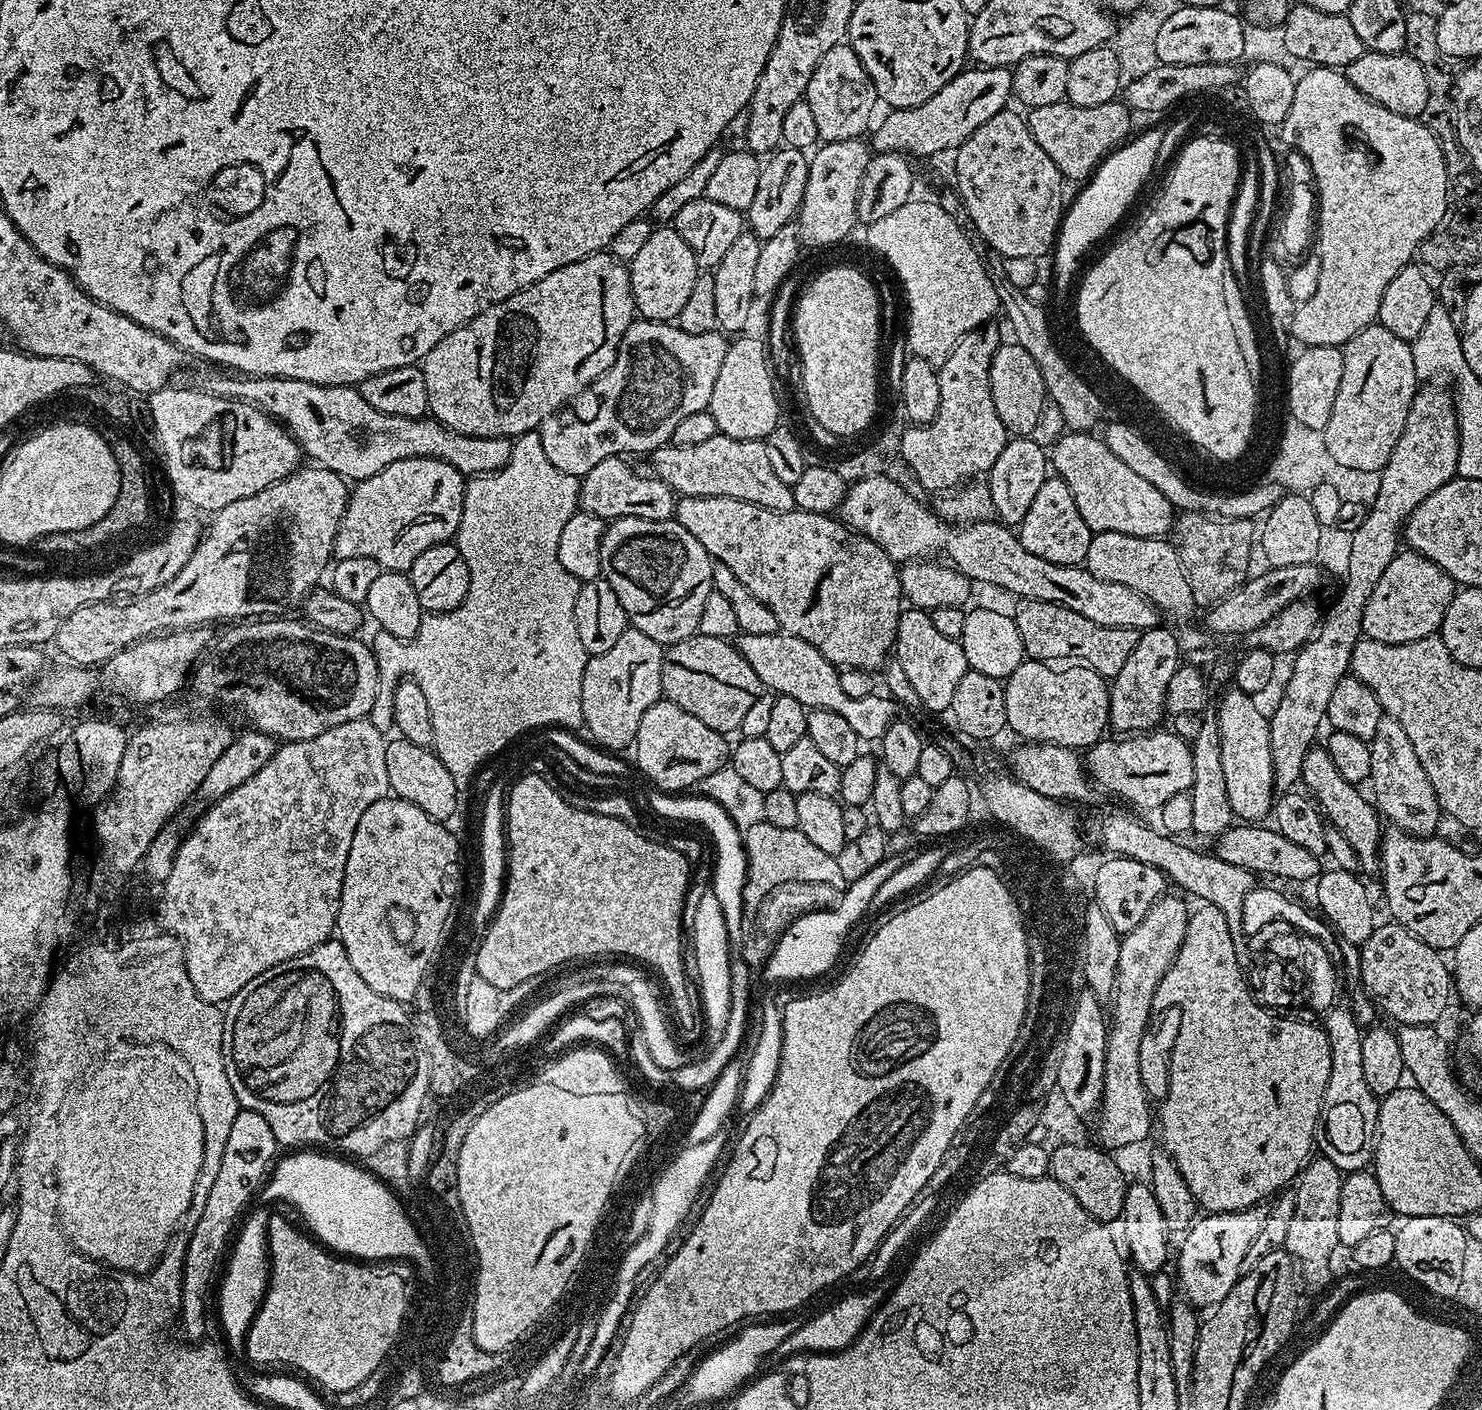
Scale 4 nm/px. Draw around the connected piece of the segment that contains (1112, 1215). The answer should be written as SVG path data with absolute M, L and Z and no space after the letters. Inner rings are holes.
M1055 1145L1048 1154L1048 1176L1057 1180L1068 1191L1070 1198L1074 1198L1074 1202L1078 1202L1078 1206L1086 1210L1086 1214L1105 1226L1111 1225L1111 1220L1119 1221L1129 1186L1129 1181L1124 1180L1123 1170L1107 1155L1111 1156L1100 1146L1060 1145Z

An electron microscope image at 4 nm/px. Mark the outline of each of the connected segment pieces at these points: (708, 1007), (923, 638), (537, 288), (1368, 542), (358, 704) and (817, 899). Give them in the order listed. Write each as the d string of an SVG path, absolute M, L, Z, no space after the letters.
M709 890L702 896L697 912L695 913L694 924L690 929L692 935L692 952L690 948L690 956L696 959L696 976L694 972L694 980L700 983L698 997L702 1009L702 1028L708 1034L709 1041L715 1042L722 1038L722 1034L726 1034L726 1022L730 1018L730 1002L732 995L730 994L730 966L732 965L734 956L730 951L728 943L728 931L726 930L726 918L722 918L722 906L716 895Z
M911 606L905 607L898 618L894 659L902 666L910 686L914 686L914 694L918 694L920 699L920 708L924 710L929 708L932 712L942 712L942 714L947 713L950 702L954 702L954 690L957 688L958 682L962 682L962 674L970 671L960 641L946 638L946 634L940 633L935 628L931 611Z
M602 251L582 258L578 262L570 262L570 266L562 266L558 270L554 270L554 274L546 274L546 278L538 278L538 282L526 286L518 294L482 310L482 314L470 318L470 322L458 326L458 330L454 330L450 334L446 334L446 338L442 338L442 342L438 342L438 346L434 346L434 350L430 350L430 354L424 356L422 367L426 378L428 412L439 424L445 424L458 434L477 436L487 440L499 436L515 438L525 436L527 432L537 431L543 420L550 418L550 414L559 412L561 408L575 400L585 388L591 386L597 378L606 374L606 370L610 370L610 366L614 366L614 358L618 354L622 334L626 334L626 330L636 315L636 303L632 297L630 274L625 261L616 259L607 251Z
M1428 382L1417 391L1412 399L1410 414L1406 414L1406 426L1402 426L1402 438L1398 438L1398 446L1390 454L1390 462L1380 469L1381 488L1377 497L1367 509L1367 516L1358 530L1350 533L1352 545L1348 548L1348 581L1340 592L1340 597L1323 613L1322 619L1314 633L1302 648L1291 657L1292 673L1284 684L1284 693L1276 704L1276 713L1271 713L1268 729L1270 730L1270 758L1274 766L1273 789L1283 794L1291 792L1301 783L1302 762L1306 762L1309 748L1317 743L1316 735L1320 732L1320 723L1325 723L1330 694L1334 694L1334 686L1343 676L1349 675L1352 667L1352 651L1362 639L1362 614L1366 610L1366 602L1370 594L1374 594L1374 586L1378 586L1378 578L1382 578L1386 566L1390 566L1402 544L1402 525L1408 516L1426 498L1430 497L1440 486L1444 486L1456 476L1458 454L1460 453L1460 427L1456 417L1456 401L1447 387L1436 382Z
M260 618L245 623L248 625L241 630L237 644L213 656L205 655L195 665L190 688L192 684L193 690L204 700L237 708L255 731L275 736L280 742L318 738L318 734L326 734L326 730L334 730L334 726L342 726L342 722L365 719L380 685L376 656L371 647L356 636L339 636L309 626L303 619L288 619L292 618Z
M762 823L758 826L750 826L743 829L744 852L748 856L748 877L744 880L744 909L742 910L742 946L738 950L739 959L746 962L746 966L753 970L763 969L767 965L768 960L774 954L774 950L778 946L778 942L782 938L782 934L786 934L786 930L798 918L802 918L811 912L823 912L829 908L835 908L836 903L844 896L846 887L846 879L844 880L844 872L840 869L840 860L837 857L826 854L826 850L818 850L818 846L814 846L814 842L810 842L810 838L806 838L806 834L802 834L799 828L791 828L790 830L782 830L782 826L770 826Z

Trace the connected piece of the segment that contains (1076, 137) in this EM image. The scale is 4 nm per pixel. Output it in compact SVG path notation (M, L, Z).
M1119 99L1106 102L1102 106L1082 106L1075 108L1073 104L1061 102L1054 106L1038 106L1027 113L1026 119L1030 134L1034 134L1034 142L1046 150L1046 154L1054 161L1054 166L1069 181L1084 182L1099 168L1105 158L1115 152L1121 144L1128 140L1125 129L1128 124L1127 103Z

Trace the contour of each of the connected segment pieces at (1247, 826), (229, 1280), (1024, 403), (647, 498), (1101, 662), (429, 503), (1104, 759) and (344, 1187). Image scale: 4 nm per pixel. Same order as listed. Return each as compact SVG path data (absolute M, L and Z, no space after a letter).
M1236 822L1227 828L1221 836L1215 837L1214 854L1222 858L1222 862L1230 862L1230 866L1242 866L1247 872L1264 876L1277 876L1280 880L1309 880L1315 881L1322 871L1321 857L1310 854L1295 842L1290 842L1275 827L1260 828L1256 822Z
M253 1207L250 1216L243 1221L235 1240L233 1241L228 1259L228 1266L222 1280L220 1296L218 1298L218 1312L220 1324L228 1340L227 1347L231 1352L243 1353L246 1348L248 1328L256 1317L260 1304L267 1292L268 1274L268 1224L271 1211Z
M1015 342L1001 343L1000 349L990 362L990 394L994 398L994 410L998 410L998 418L1002 418L1002 426L1013 437L1032 436L1044 416L1046 393L1042 382L1042 370L1038 370L1038 362L1030 358L1026 350Z
M624 456L602 458L586 475L579 477L579 511L599 516L605 522L618 518L646 518L650 522L662 522L673 519L677 497L670 486L662 482L655 474L639 472L627 464Z
M1020 600L1017 605L1014 619L1018 634L1022 634L1025 657L1030 660L1079 662L1093 668L1098 675L1111 678L1122 670L1126 658L1130 658L1130 650L1134 650L1140 637L1140 633L1134 630L1098 626L1090 622L1090 618L1082 618L1082 614L1054 602Z
M402 458L398 462L390 462L390 466L359 481L351 489L346 514L334 538L333 557L336 560L374 558L374 562L378 562L381 569L407 573L408 569L414 566L414 558L418 558L418 554L430 550L430 546L435 544L449 543L455 537L458 522L462 522L465 483L466 477L457 468L438 458Z
M1149 730L1143 734L1124 734L1120 740L1105 738L1087 749L1086 767L1097 789L1105 788L1112 796L1136 808L1158 810L1166 798L1188 792L1192 786L1192 749L1189 741L1172 730Z
M296 1150L282 1160L271 1169L262 1196L293 1204L304 1215L307 1231L321 1245L364 1262L406 1262L409 1256L424 1256L424 1248L420 1248L424 1236L396 1201L397 1193L371 1172L320 1150Z

